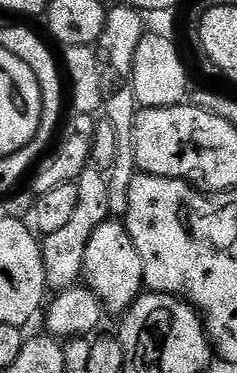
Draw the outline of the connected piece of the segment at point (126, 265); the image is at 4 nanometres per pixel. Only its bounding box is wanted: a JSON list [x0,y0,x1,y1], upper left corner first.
[83,220,145,315]

